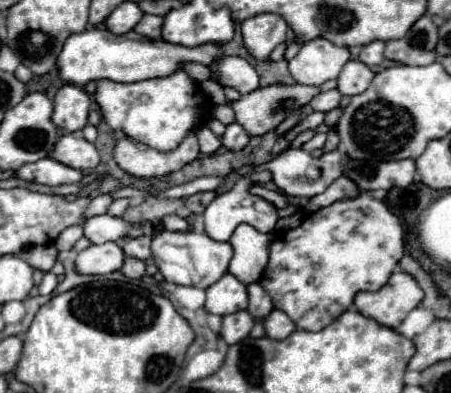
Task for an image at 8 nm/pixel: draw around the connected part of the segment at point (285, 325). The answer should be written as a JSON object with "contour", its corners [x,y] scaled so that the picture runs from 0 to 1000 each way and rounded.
{"contour":[[[608,786],[608,791],[585,812],[585,837],[590,837],[590,858],[594,858],[594,863],[625,868],[625,863],[634,863],[643,847],[656,842],[656,827],[647,822],[647,812],[639,812],[639,802],[630,802],[630,791]]]}

